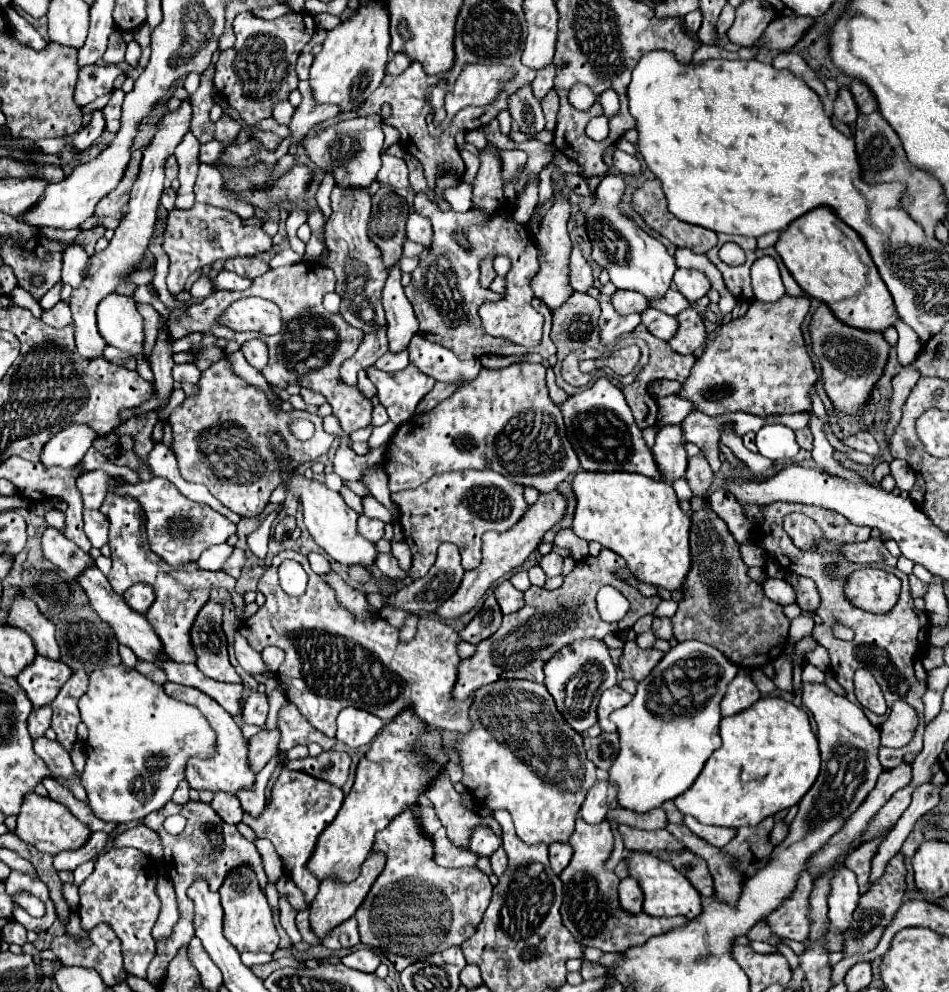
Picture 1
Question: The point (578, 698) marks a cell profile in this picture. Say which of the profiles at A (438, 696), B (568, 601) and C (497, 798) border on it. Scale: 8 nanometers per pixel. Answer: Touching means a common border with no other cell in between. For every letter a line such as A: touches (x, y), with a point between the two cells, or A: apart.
A: apart
B: touches (562, 648)
C: touches (560, 712)

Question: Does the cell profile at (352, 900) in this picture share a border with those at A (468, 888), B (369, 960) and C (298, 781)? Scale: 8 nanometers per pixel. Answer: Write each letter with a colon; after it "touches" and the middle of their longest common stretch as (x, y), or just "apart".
A: touches (374, 880)
B: apart
C: touches (316, 894)

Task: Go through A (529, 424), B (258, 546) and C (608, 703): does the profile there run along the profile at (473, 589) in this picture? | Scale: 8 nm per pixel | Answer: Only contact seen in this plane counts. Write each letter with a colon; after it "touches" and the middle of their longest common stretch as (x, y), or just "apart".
A: touches (547, 491)
B: apart
C: apart

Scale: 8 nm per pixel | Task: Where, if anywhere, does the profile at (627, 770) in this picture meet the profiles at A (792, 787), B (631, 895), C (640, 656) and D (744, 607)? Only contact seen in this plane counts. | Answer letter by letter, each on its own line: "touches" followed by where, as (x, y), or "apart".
A: touches (706, 760)
B: apart
C: touches (652, 668)
D: touches (720, 651)

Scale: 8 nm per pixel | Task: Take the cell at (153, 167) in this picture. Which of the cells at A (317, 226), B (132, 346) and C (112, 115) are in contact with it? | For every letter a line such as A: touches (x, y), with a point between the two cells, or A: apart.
A: apart
B: touches (96, 318)
C: apart

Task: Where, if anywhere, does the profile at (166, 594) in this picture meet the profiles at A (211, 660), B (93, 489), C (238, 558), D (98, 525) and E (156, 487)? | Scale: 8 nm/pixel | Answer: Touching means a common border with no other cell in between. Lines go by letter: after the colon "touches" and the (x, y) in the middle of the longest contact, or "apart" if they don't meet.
A: touches (189, 632)
B: touches (106, 492)
C: touches (228, 573)
D: touches (109, 523)
E: touches (145, 529)

